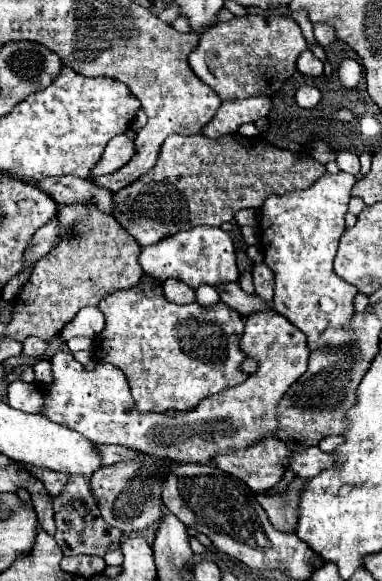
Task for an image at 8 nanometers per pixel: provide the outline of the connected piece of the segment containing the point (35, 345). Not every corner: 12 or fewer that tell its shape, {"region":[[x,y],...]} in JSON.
{"region":[[27,337],[23,355],[39,357],[49,347],[49,341]]}

